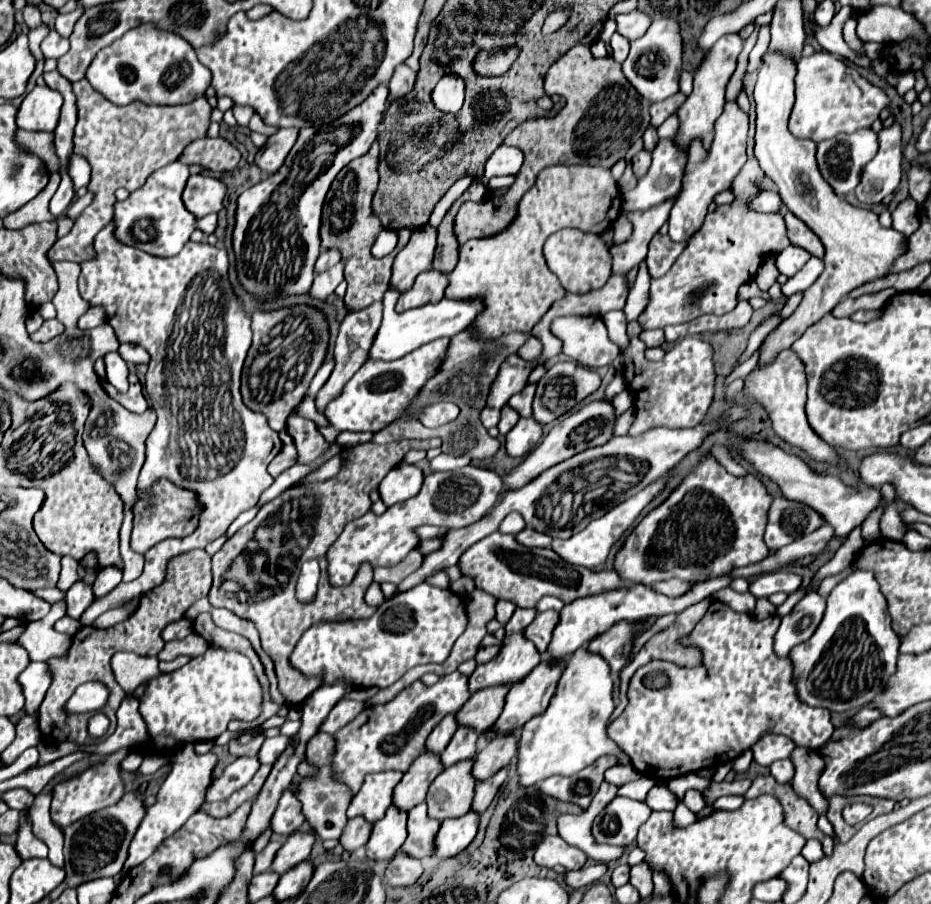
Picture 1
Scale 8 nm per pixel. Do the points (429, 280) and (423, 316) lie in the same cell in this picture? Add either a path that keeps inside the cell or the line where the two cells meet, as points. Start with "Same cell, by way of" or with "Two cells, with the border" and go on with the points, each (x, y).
Two cells, with the border (398, 294), (395, 308), (399, 312), (432, 303), (436, 304), (445, 298)

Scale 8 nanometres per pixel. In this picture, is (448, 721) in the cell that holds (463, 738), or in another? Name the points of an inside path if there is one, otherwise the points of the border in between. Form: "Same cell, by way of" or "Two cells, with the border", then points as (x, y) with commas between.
Two cells, with the border (439, 755), (441, 752), (444, 752), (444, 749), (448, 746), (448, 743), (450, 743), (450, 739), (452, 739), (454, 733), (456, 733), (459, 726)

